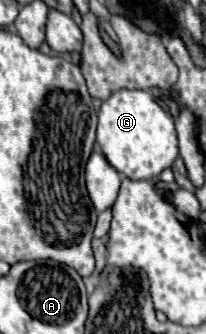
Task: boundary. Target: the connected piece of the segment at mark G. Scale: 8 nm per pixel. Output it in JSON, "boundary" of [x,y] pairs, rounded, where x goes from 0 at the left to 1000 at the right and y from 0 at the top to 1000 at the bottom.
{"boundary":[[[583,266],[524,290],[476,332],[466,422],[524,488],[621,536],[748,536],[835,500],[864,470],[845,350],[718,272]]]}

